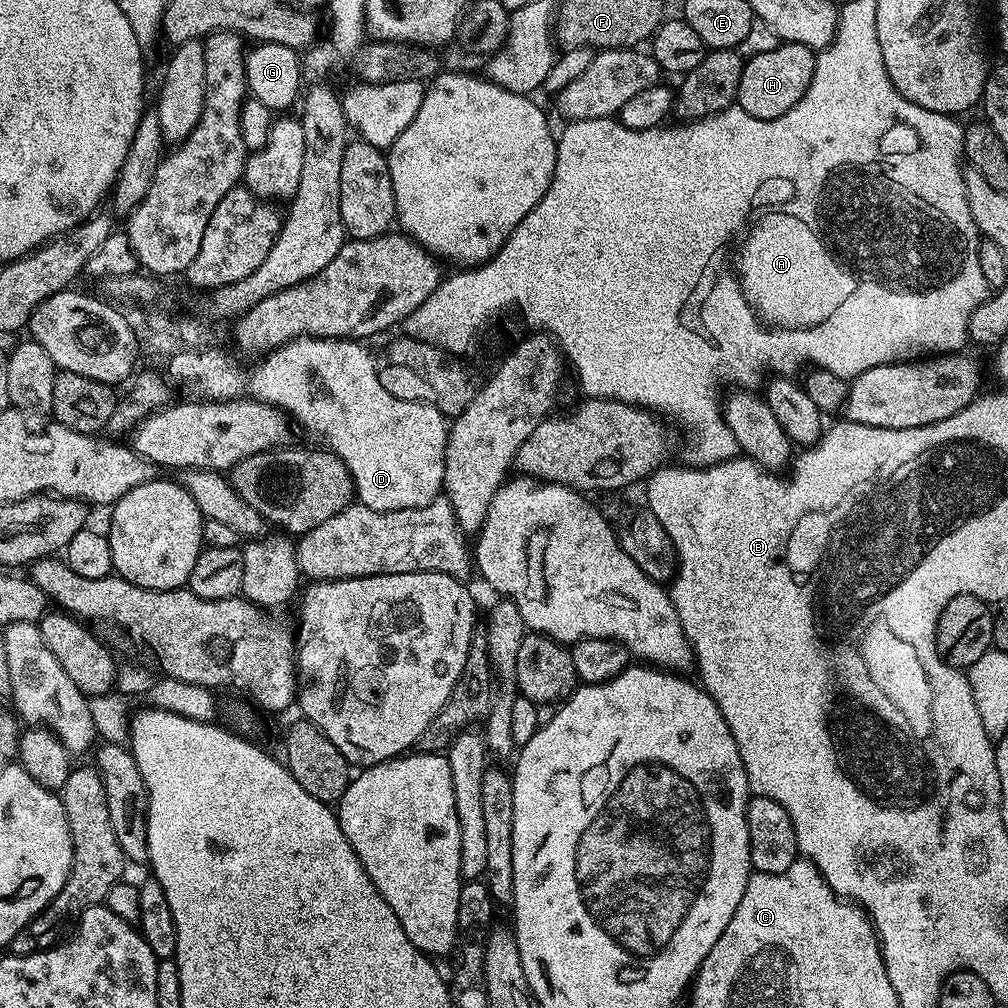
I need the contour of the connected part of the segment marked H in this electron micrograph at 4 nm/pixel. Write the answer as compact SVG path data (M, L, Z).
M787 42L777 45L777 48L768 48L757 56L749 55L744 61L742 82L738 82L736 104L759 120L773 120L786 114L786 110L790 110L790 106L797 104L802 94L806 94L814 78L817 53L813 49Z

